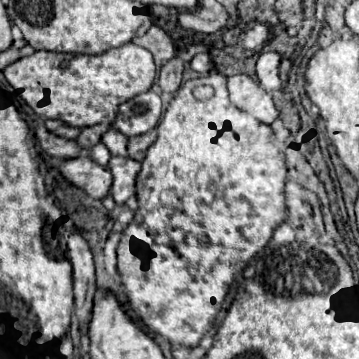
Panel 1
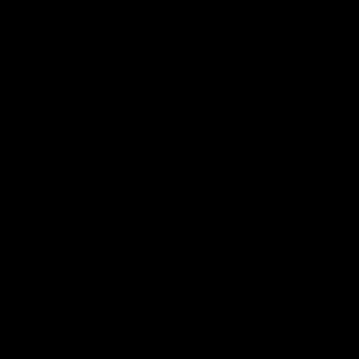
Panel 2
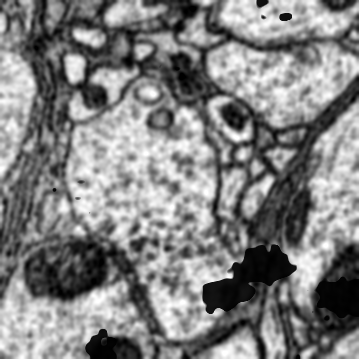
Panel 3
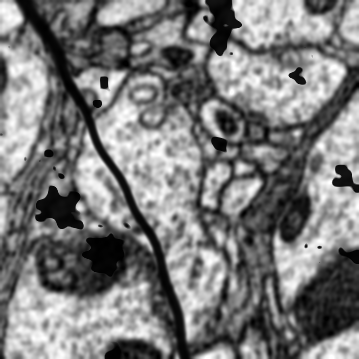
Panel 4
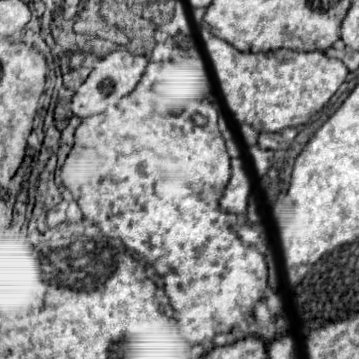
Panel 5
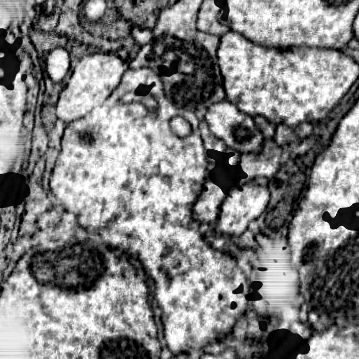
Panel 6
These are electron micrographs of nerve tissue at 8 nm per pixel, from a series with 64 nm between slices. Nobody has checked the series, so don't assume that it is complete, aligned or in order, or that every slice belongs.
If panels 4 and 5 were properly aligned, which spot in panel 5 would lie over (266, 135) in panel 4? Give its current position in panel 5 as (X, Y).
(258, 140)

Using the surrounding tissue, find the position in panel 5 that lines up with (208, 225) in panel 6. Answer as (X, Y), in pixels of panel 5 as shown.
(229, 219)

